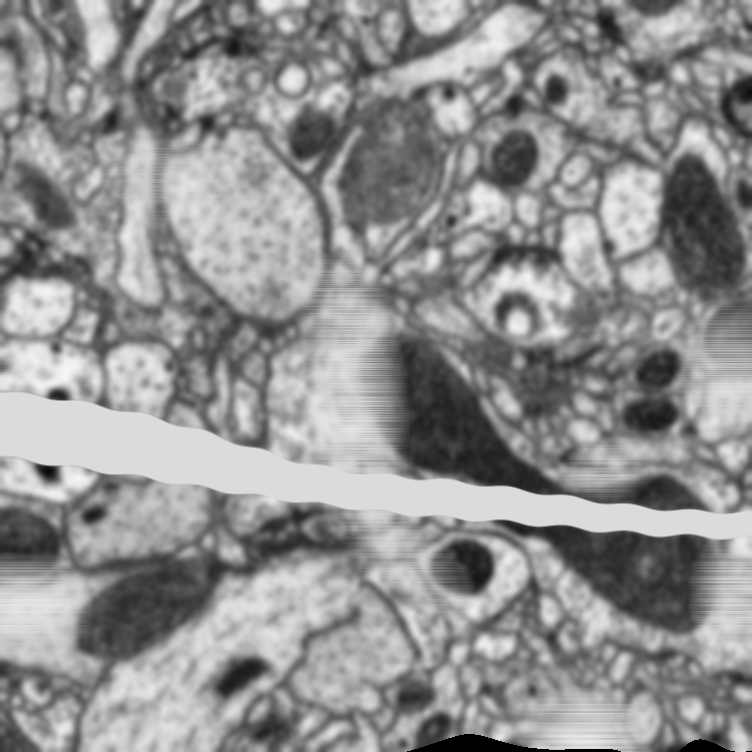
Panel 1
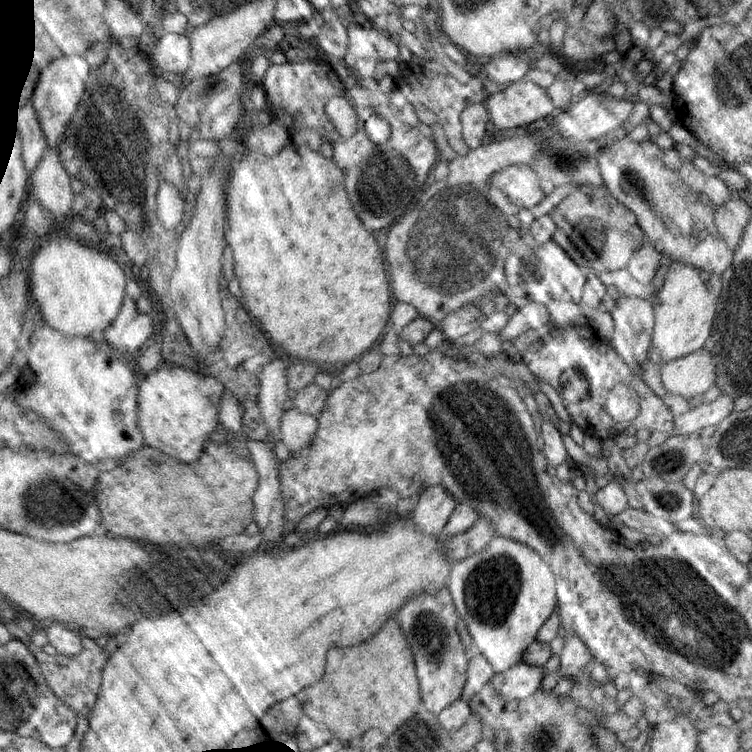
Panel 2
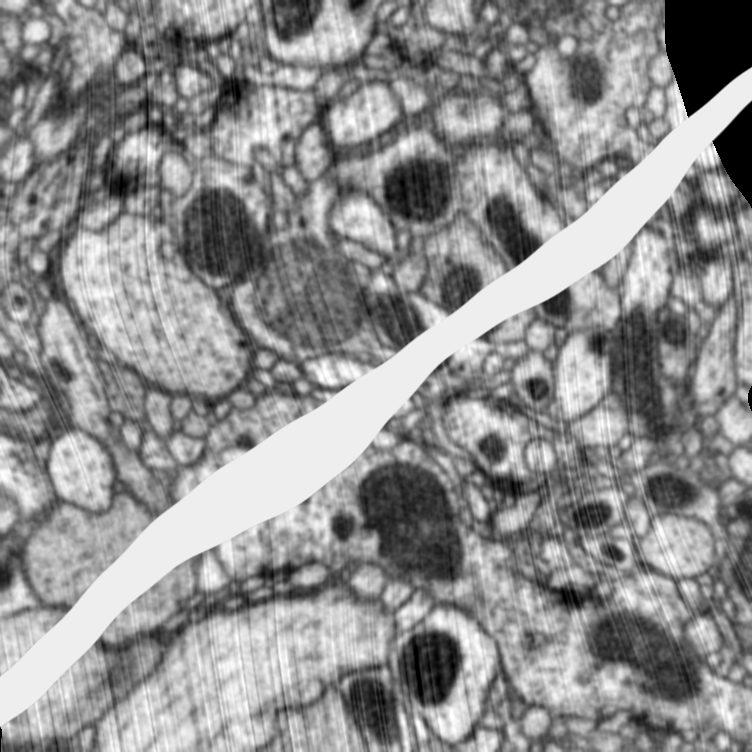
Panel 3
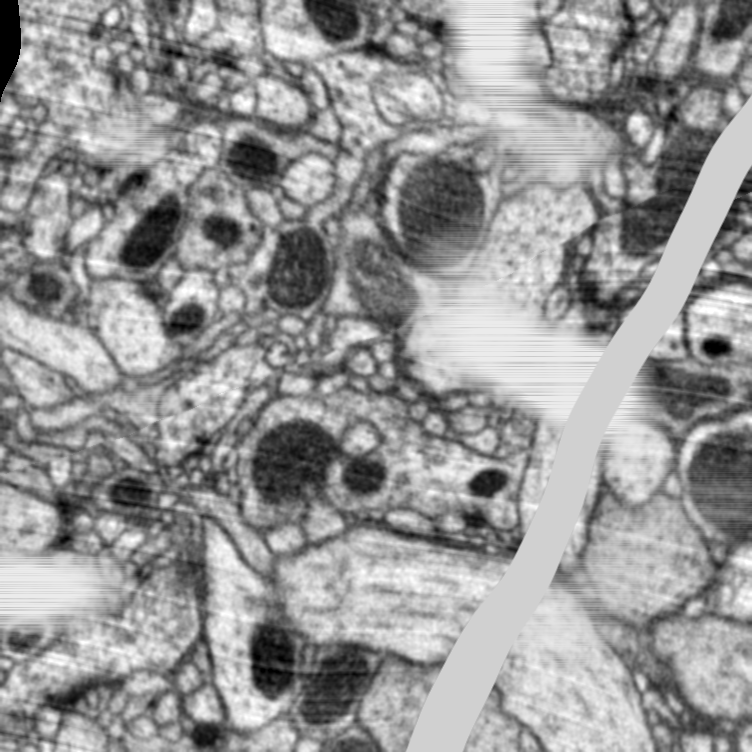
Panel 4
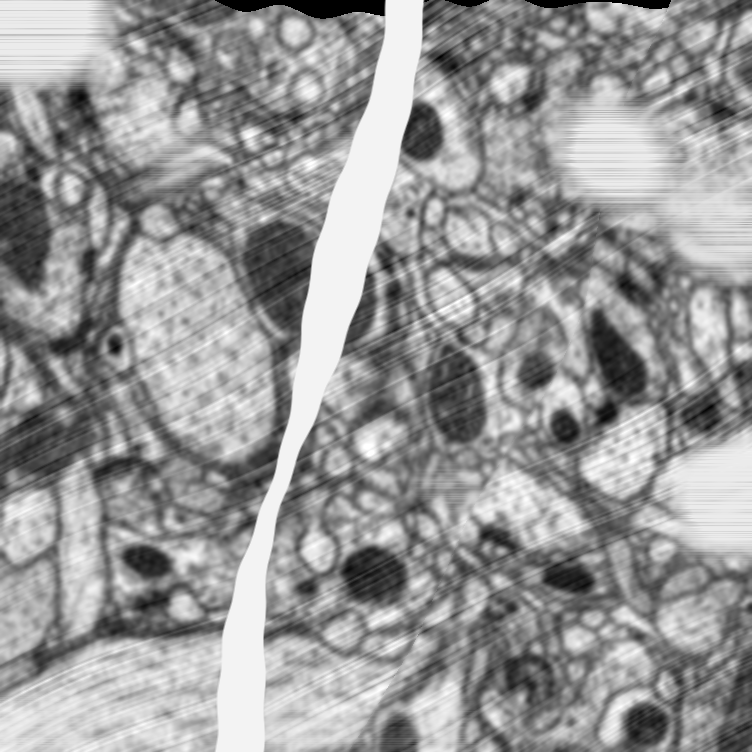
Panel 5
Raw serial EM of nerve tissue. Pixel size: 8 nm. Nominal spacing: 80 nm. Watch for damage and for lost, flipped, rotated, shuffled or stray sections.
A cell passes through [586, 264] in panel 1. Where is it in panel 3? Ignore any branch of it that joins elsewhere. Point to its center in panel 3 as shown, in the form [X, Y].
[531, 377]

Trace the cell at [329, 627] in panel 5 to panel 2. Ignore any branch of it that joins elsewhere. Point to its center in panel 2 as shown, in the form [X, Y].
[433, 509]

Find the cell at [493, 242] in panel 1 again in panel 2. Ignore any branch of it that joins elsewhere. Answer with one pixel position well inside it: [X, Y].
[533, 314]

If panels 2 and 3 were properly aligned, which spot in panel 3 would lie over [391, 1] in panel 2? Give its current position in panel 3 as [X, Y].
[214, 32]

